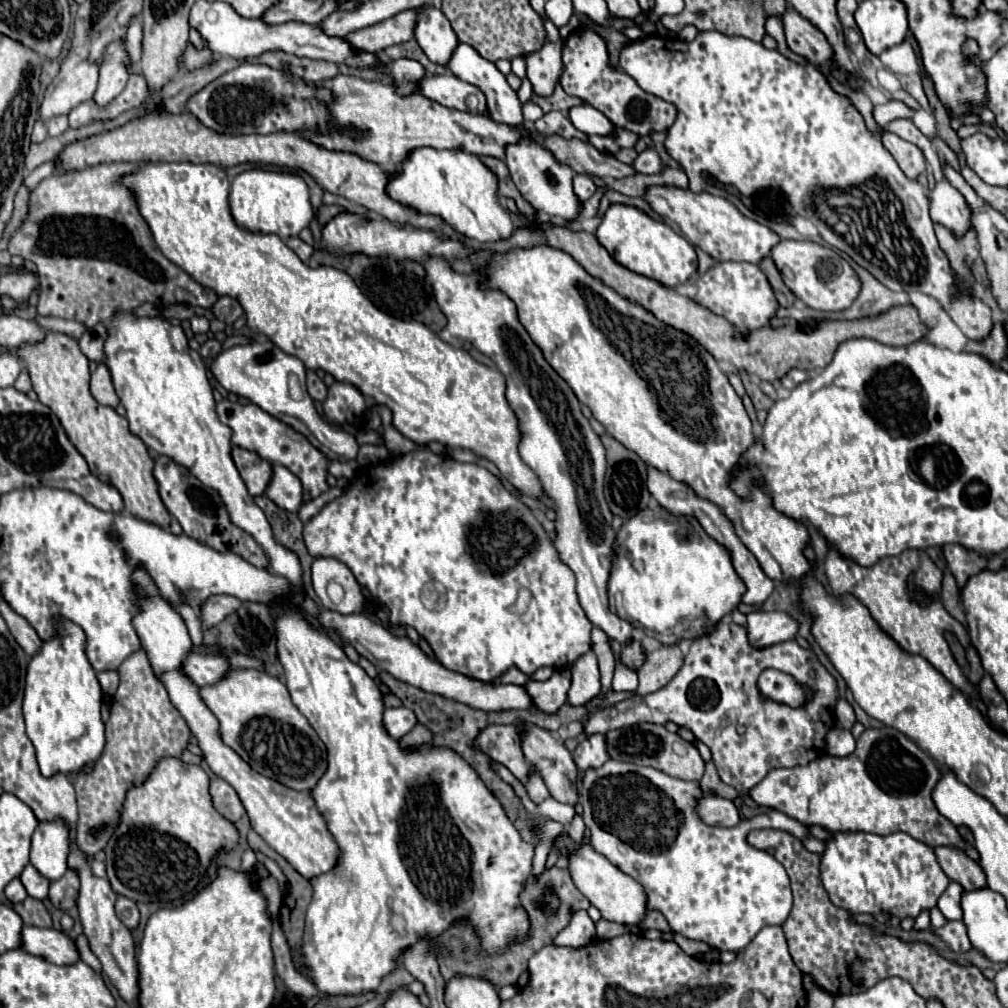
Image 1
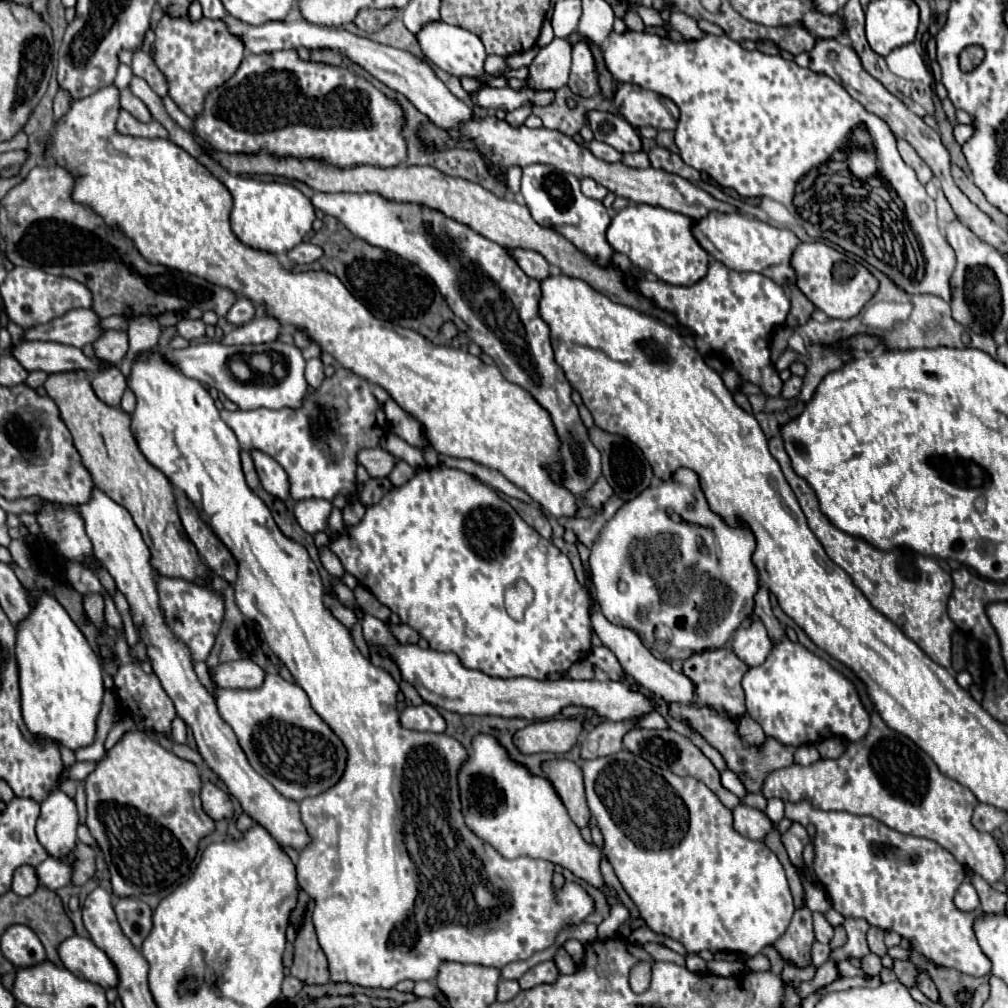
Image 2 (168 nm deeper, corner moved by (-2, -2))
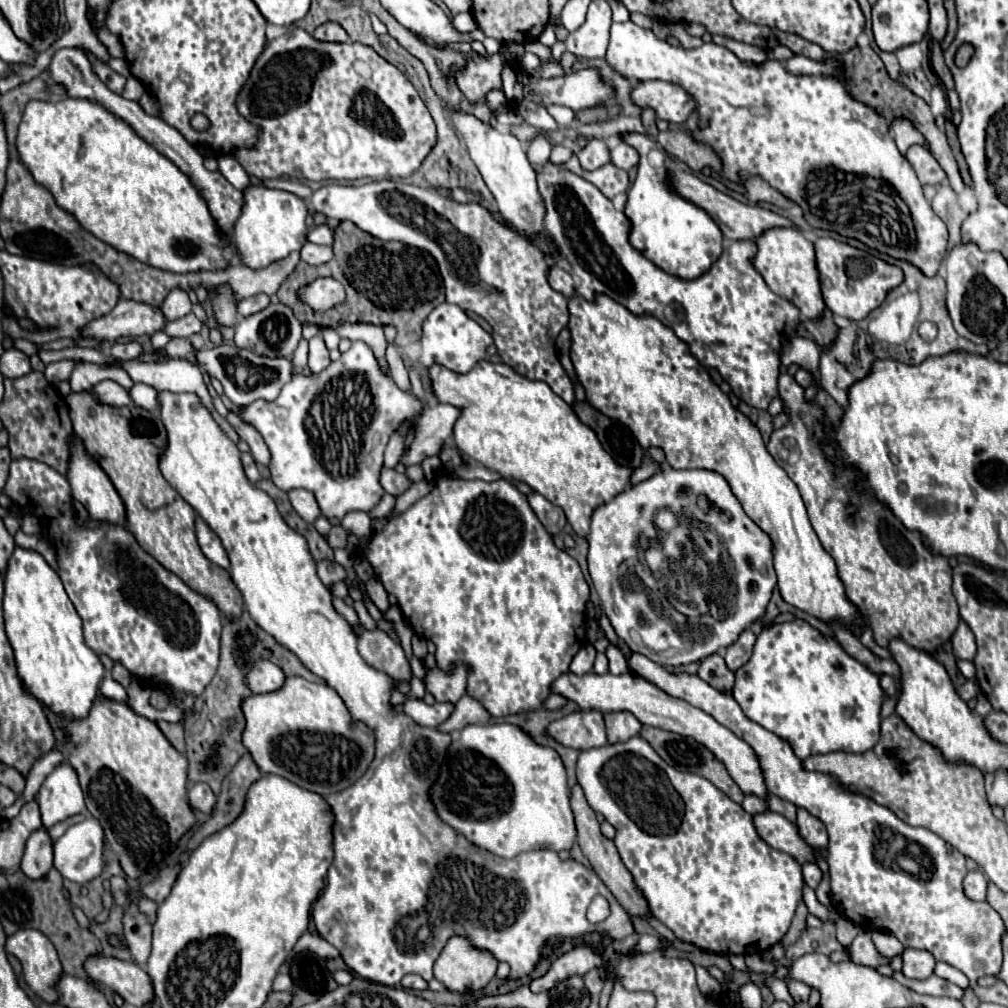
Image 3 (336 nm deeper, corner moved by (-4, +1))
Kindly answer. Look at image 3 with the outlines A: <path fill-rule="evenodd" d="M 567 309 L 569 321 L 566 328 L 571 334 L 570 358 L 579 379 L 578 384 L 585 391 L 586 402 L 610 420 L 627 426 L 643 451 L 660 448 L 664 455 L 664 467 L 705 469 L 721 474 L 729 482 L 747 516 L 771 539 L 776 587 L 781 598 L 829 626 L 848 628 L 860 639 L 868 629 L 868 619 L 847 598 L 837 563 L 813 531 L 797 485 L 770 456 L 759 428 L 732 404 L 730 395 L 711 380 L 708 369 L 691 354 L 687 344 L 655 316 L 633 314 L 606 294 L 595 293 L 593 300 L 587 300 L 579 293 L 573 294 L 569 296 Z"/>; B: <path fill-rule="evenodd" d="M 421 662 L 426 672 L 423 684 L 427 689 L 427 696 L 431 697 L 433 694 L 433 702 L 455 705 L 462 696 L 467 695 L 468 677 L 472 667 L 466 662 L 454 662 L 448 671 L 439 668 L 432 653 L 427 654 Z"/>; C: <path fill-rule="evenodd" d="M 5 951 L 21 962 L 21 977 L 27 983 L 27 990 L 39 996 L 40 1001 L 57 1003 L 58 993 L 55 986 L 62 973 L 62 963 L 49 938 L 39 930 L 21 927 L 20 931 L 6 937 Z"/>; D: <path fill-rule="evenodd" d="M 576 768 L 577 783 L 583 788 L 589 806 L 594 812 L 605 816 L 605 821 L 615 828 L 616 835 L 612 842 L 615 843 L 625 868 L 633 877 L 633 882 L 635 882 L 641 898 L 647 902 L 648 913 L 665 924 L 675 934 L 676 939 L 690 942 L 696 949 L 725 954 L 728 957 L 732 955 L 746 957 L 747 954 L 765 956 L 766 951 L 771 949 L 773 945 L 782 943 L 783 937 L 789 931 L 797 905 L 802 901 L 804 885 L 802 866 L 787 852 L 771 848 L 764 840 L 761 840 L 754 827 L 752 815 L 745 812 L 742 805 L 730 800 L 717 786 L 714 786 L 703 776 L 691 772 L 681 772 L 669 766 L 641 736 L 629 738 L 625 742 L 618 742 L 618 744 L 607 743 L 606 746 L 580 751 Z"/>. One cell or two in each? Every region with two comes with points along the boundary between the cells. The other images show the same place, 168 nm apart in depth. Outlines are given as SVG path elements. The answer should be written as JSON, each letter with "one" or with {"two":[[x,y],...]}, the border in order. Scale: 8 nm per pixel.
{"A":"one","B":"one","C":"one","D":"one"}

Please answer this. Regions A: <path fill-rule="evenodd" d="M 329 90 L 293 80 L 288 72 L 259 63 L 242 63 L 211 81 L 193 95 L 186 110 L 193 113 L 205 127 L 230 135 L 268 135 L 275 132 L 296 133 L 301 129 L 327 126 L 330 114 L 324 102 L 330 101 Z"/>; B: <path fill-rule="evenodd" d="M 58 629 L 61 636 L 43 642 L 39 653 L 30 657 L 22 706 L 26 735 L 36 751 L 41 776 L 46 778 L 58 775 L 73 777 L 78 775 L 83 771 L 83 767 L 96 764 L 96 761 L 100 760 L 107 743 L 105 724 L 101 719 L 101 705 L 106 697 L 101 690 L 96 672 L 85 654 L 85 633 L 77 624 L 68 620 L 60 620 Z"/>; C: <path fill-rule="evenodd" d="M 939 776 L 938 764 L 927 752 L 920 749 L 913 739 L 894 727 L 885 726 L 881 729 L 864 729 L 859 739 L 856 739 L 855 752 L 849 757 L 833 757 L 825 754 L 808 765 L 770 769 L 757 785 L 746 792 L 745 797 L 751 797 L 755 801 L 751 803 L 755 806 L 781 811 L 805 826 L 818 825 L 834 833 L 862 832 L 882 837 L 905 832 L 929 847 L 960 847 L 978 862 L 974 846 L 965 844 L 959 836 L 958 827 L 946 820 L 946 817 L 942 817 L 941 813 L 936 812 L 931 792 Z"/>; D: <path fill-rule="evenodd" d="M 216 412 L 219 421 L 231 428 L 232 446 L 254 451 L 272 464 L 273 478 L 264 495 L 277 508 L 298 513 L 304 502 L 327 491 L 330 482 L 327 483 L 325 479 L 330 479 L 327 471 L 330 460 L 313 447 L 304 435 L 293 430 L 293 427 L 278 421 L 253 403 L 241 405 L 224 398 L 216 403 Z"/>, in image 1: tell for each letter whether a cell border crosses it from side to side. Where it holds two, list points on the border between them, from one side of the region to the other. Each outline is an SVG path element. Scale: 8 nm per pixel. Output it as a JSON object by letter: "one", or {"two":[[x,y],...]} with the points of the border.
{"A":"one","B":"one","C":"one","D":{"two":[[272,464],[276,463],[286,466],[300,480],[304,501]]}}

